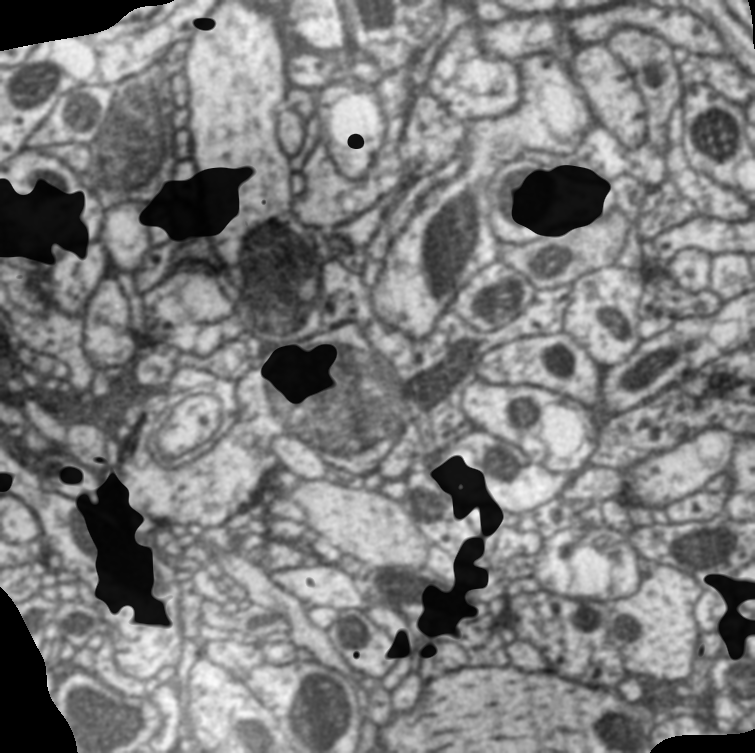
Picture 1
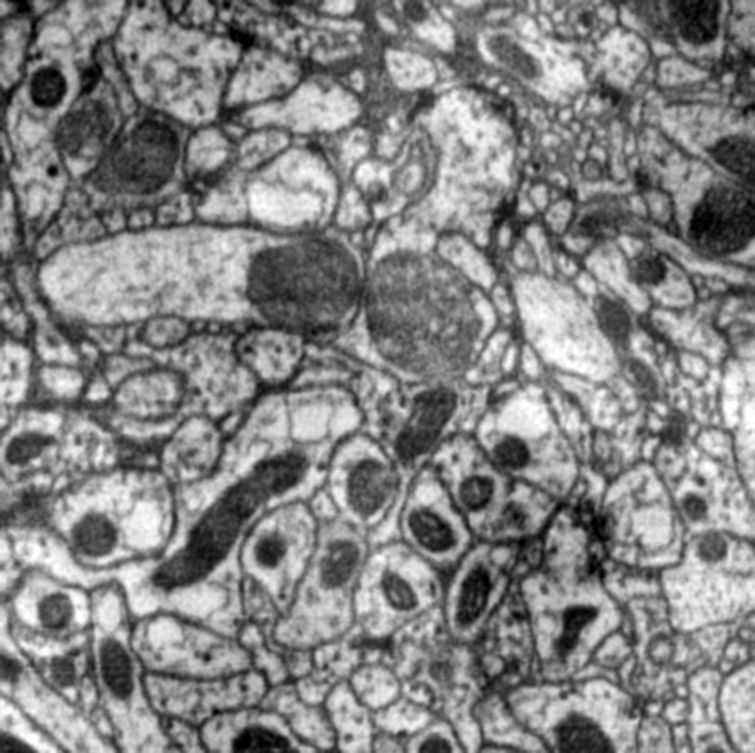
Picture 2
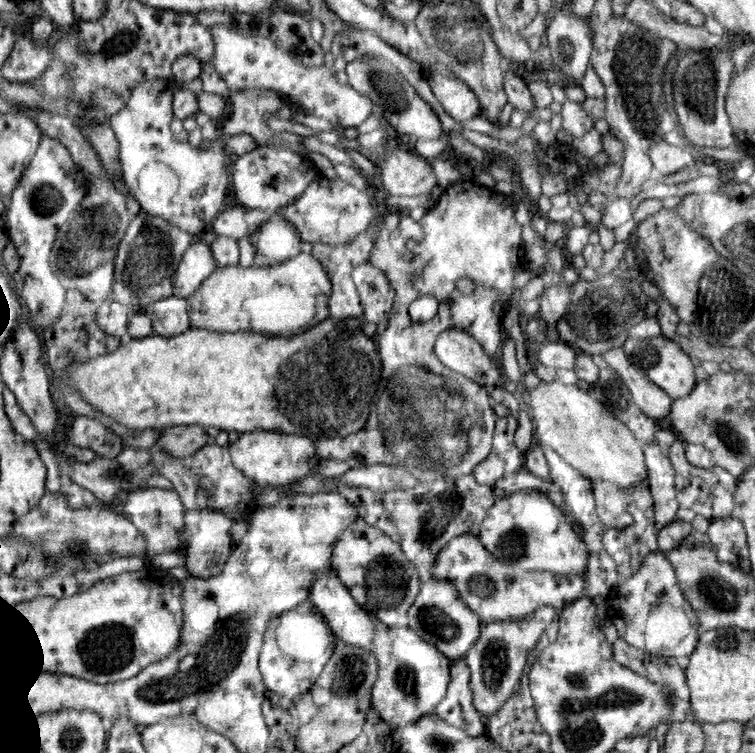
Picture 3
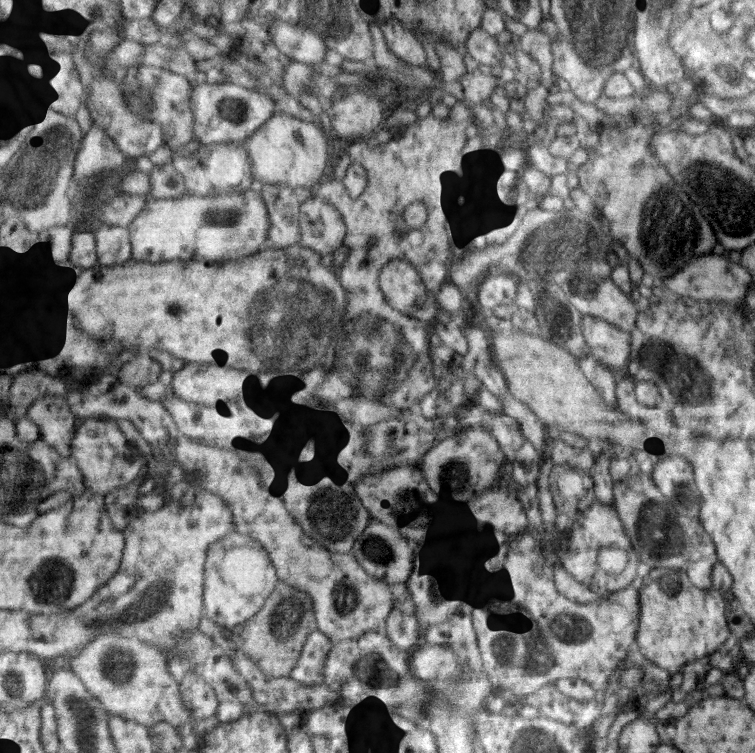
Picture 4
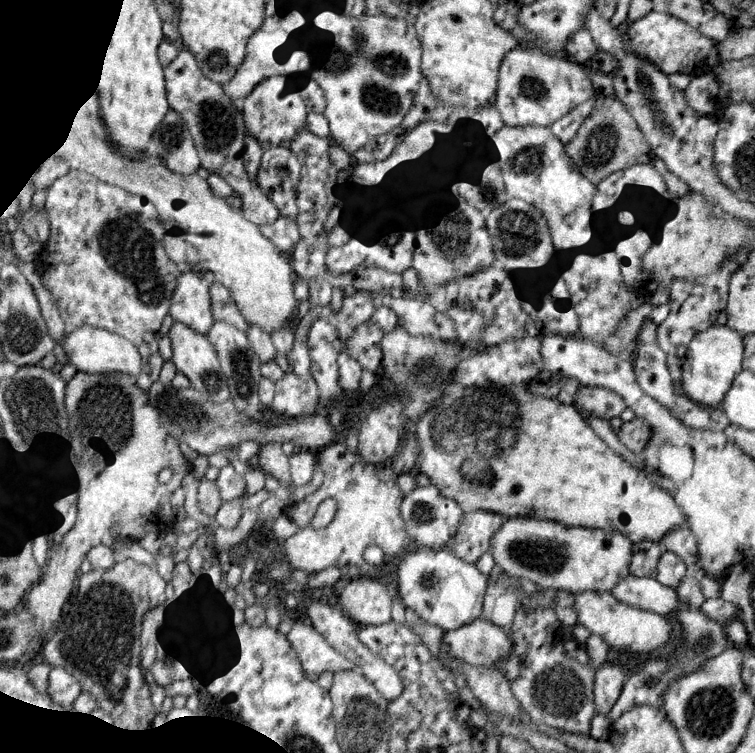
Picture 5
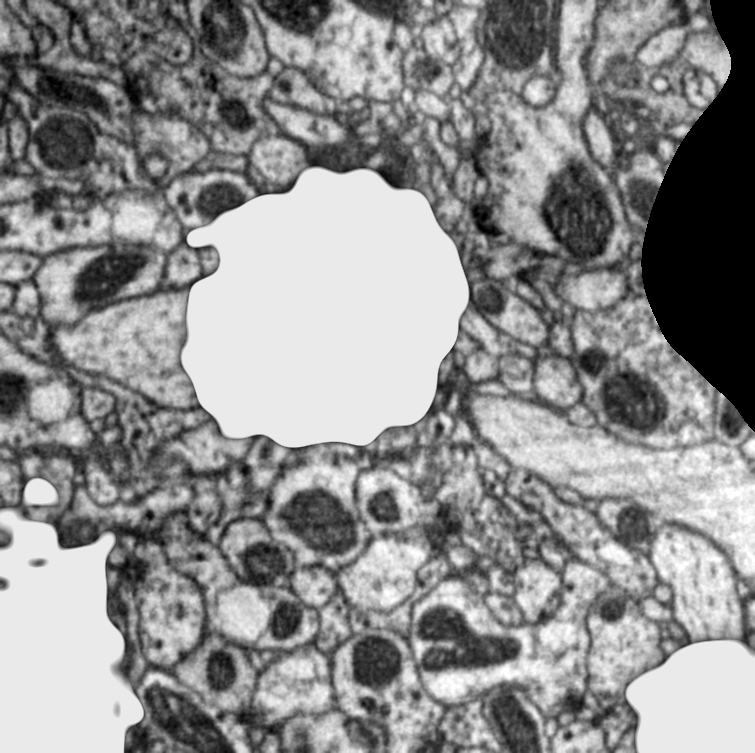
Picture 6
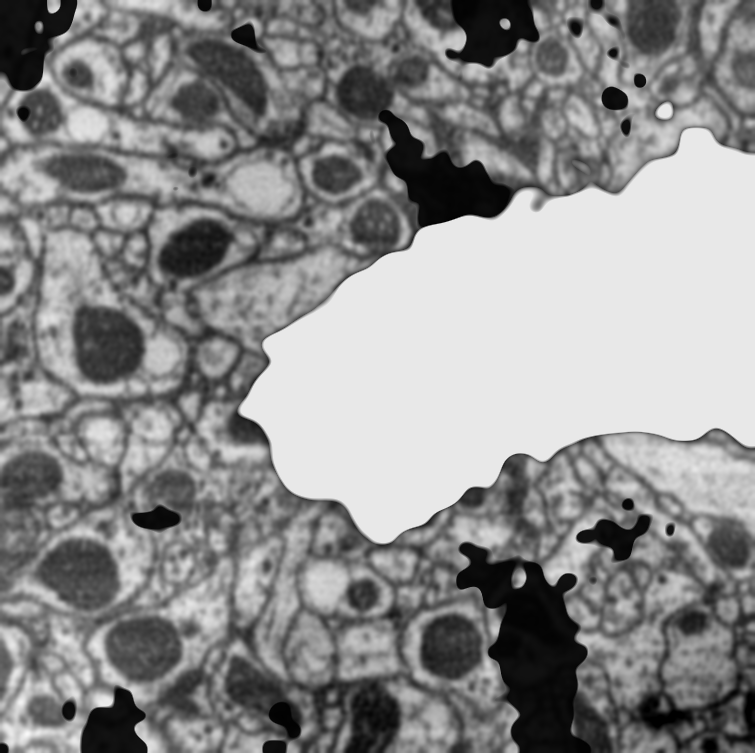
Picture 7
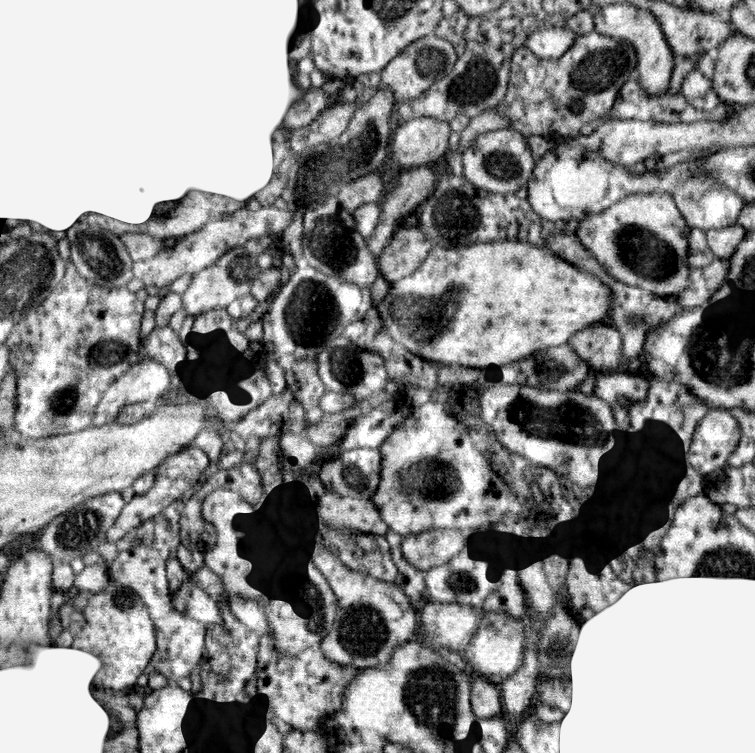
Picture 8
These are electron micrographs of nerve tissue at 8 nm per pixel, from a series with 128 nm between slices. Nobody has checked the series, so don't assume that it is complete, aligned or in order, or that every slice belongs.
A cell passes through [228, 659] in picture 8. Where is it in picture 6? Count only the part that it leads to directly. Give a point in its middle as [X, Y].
[517, 724]

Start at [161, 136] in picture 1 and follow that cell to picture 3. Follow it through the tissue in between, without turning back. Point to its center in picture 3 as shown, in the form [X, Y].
[151, 248]

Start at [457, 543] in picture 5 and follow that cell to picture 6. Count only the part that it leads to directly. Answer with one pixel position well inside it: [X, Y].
[184, 268]

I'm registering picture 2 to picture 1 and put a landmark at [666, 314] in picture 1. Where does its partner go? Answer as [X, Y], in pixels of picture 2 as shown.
[414, 654]

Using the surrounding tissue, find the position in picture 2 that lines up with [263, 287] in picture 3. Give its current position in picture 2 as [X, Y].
[264, 181]

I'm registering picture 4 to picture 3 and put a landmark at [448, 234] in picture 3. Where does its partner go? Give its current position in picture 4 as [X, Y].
[394, 168]

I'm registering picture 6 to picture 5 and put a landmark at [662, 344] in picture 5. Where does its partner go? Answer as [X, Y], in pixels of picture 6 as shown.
[91, 502]

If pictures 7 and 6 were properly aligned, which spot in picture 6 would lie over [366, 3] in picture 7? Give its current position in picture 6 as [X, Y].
[229, 30]

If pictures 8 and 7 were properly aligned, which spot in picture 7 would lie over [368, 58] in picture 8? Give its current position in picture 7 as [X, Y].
[472, 74]

